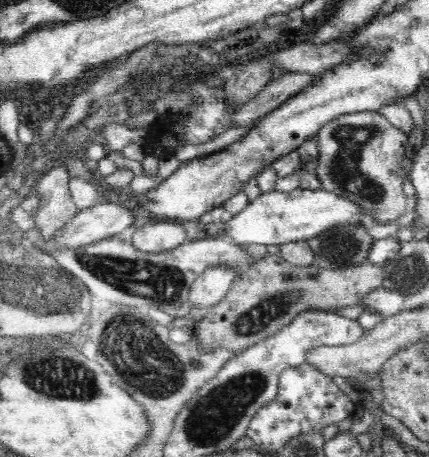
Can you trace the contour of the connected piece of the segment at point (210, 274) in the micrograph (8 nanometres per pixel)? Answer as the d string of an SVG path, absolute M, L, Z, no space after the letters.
M225 264L206 268L189 288L189 303L204 311L216 306L226 296L238 274L237 268L228 268Z

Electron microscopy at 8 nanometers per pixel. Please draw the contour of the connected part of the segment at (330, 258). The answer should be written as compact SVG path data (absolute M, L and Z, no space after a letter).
M354 223L353 225L344 225L342 227L332 227L321 235L312 237L308 241L310 249L314 253L314 262L316 266L325 269L346 269L362 264L369 256L372 244L375 241L366 231L365 223Z

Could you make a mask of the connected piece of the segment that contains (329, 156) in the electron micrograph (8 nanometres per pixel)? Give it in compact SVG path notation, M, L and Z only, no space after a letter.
M378 111L351 112L337 116L317 132L318 165L316 175L321 182L321 188L327 192L334 192L356 204L365 212L369 212L371 221L378 224L388 224L398 220L406 214L406 194L404 194L400 175L397 173L399 164L405 158L405 146L408 135L393 126L390 121Z

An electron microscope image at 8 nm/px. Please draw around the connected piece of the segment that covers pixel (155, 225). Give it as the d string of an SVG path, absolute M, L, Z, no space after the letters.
M153 220L136 229L131 243L140 252L168 252L187 241L181 223Z

